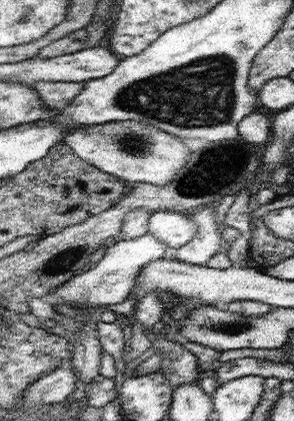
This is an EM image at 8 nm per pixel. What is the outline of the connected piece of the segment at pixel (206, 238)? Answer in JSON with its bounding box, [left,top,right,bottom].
[169,208,221,266]

